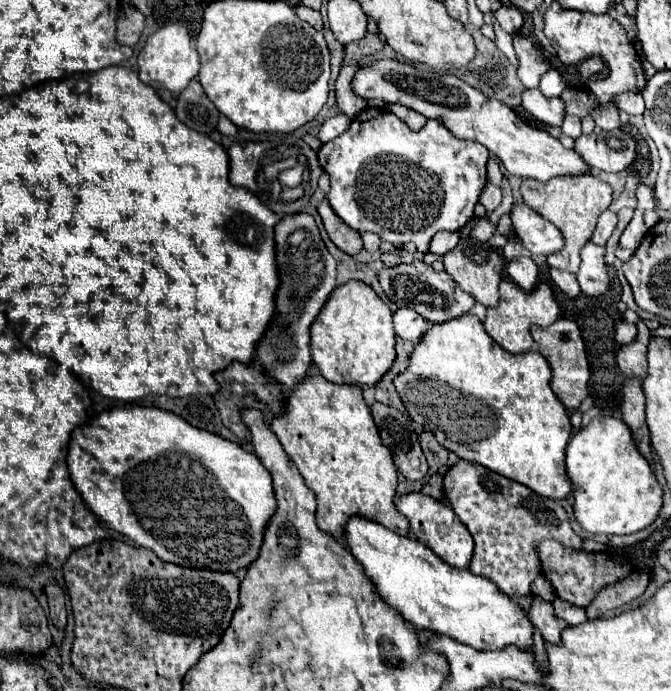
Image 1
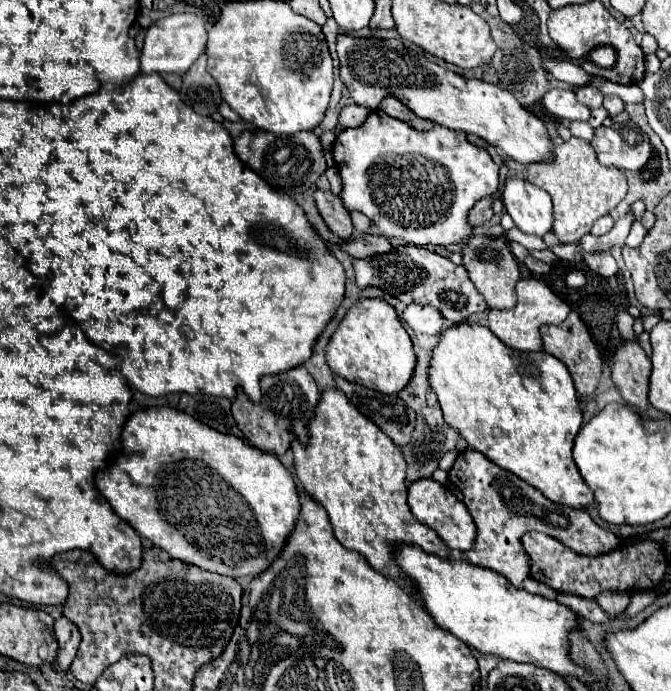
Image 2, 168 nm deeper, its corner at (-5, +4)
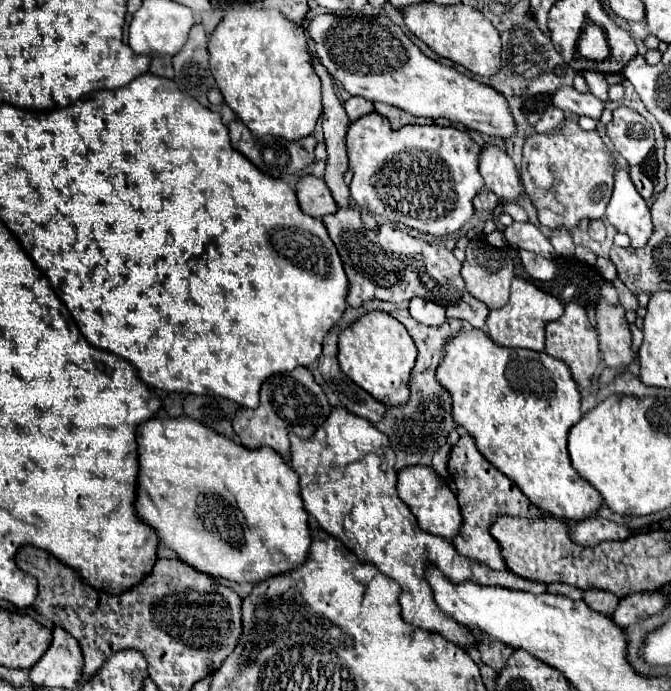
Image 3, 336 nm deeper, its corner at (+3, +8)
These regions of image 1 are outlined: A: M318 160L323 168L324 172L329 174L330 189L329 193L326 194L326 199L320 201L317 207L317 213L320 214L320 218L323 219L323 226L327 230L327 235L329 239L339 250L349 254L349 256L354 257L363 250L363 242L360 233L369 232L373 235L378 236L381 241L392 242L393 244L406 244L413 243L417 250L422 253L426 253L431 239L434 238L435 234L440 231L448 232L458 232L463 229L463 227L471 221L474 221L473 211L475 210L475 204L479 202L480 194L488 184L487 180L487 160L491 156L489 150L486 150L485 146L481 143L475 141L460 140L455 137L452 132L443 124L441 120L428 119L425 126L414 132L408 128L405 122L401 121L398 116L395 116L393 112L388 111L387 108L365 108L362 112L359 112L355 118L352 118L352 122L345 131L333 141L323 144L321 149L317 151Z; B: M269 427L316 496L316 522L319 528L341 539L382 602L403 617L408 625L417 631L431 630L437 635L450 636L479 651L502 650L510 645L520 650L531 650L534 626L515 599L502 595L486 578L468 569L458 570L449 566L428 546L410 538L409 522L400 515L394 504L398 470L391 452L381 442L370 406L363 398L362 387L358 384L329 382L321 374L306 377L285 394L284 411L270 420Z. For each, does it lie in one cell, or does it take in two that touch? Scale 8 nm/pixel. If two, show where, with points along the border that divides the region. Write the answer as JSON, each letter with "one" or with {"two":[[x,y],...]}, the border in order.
{"A":{"two":[[326,199],[332,210],[349,227],[359,233]]},"B":{"two":[[408,535],[401,535],[380,523],[355,514],[344,525],[340,538]]}}

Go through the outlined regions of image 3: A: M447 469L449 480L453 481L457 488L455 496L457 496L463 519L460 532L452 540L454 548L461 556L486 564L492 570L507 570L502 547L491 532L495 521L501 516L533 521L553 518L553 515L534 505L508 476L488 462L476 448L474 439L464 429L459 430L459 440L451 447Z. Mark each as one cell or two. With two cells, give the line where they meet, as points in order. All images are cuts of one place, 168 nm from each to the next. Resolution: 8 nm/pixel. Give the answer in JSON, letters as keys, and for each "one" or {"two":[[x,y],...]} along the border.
{"A":"one"}

